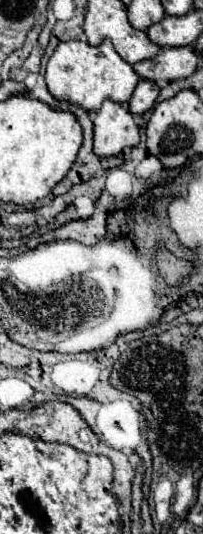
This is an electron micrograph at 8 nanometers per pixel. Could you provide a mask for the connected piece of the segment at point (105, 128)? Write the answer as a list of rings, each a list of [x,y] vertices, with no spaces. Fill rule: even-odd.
[[[106,100],[94,114],[94,152],[98,156],[116,156],[138,142],[140,128],[128,106]]]

